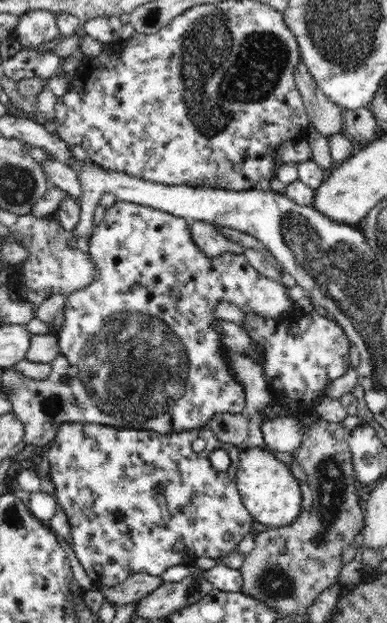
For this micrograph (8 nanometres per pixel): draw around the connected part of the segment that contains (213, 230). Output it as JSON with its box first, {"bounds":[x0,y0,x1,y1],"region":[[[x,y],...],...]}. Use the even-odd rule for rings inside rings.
{"bounds":[190,221,245,257],"region":[[[193,221],[190,223],[190,227],[191,236],[195,244],[198,245],[208,257],[218,257],[226,252],[243,254],[245,250],[240,244],[234,243],[224,237],[214,223]]]}

